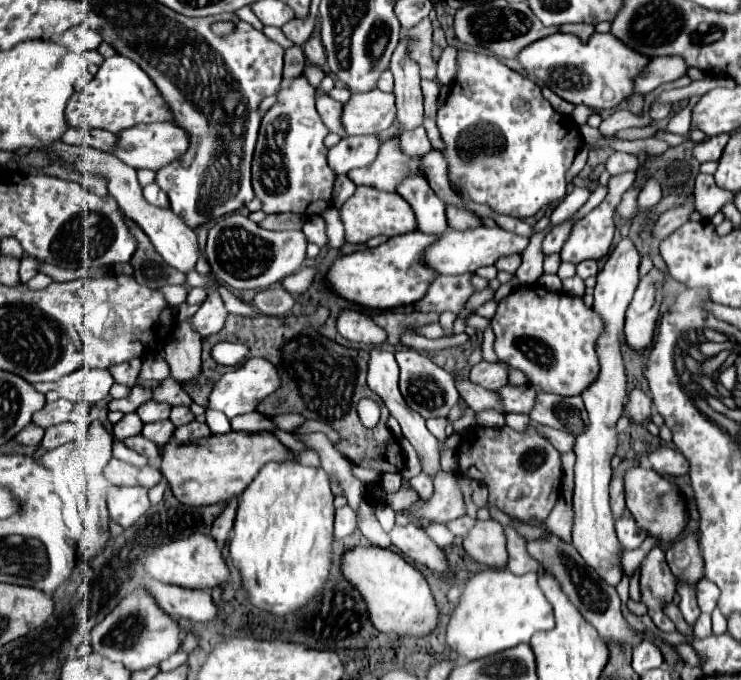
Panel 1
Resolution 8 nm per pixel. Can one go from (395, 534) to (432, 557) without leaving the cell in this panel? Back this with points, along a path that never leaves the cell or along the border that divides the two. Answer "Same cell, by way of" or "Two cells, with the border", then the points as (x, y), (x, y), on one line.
Same cell, by way of (414, 545)

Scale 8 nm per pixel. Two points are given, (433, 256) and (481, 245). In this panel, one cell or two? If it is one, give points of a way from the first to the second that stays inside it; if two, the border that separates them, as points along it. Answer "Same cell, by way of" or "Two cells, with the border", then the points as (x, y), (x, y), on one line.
Same cell, by way of (457, 252)

